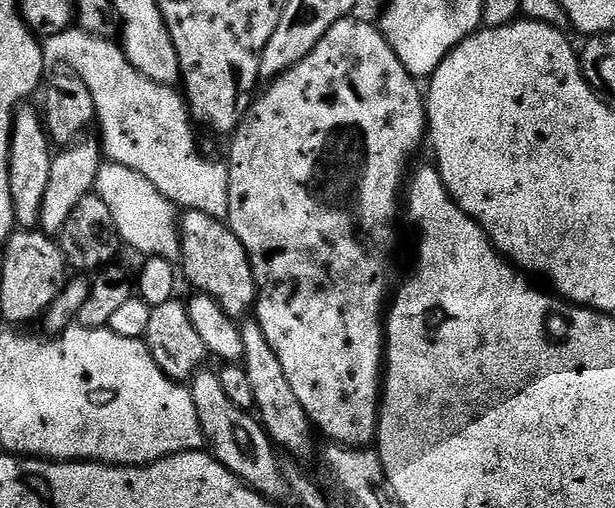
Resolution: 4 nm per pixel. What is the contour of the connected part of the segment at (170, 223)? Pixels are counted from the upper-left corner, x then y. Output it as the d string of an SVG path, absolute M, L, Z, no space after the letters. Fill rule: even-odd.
M105 161L100 164L96 194L102 197L117 224L120 242L145 257L159 257L172 263L182 258L179 239L179 209L154 188L153 184L125 165Z

